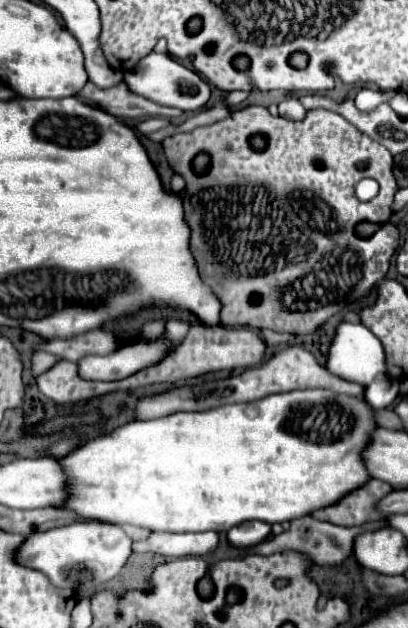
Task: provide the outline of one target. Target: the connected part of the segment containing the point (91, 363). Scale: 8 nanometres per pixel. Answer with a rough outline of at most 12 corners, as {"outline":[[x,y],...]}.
{"outline":[[170,320],[162,338],[78,362],[84,380],[122,380],[156,366],[186,336]]}

